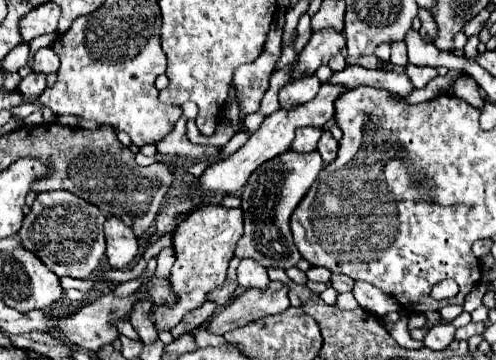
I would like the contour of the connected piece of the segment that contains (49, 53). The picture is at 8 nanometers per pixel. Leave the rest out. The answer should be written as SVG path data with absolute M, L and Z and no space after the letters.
M43 47L35 53L35 63L33 63L35 71L41 73L53 73L59 69L59 57L51 47Z

